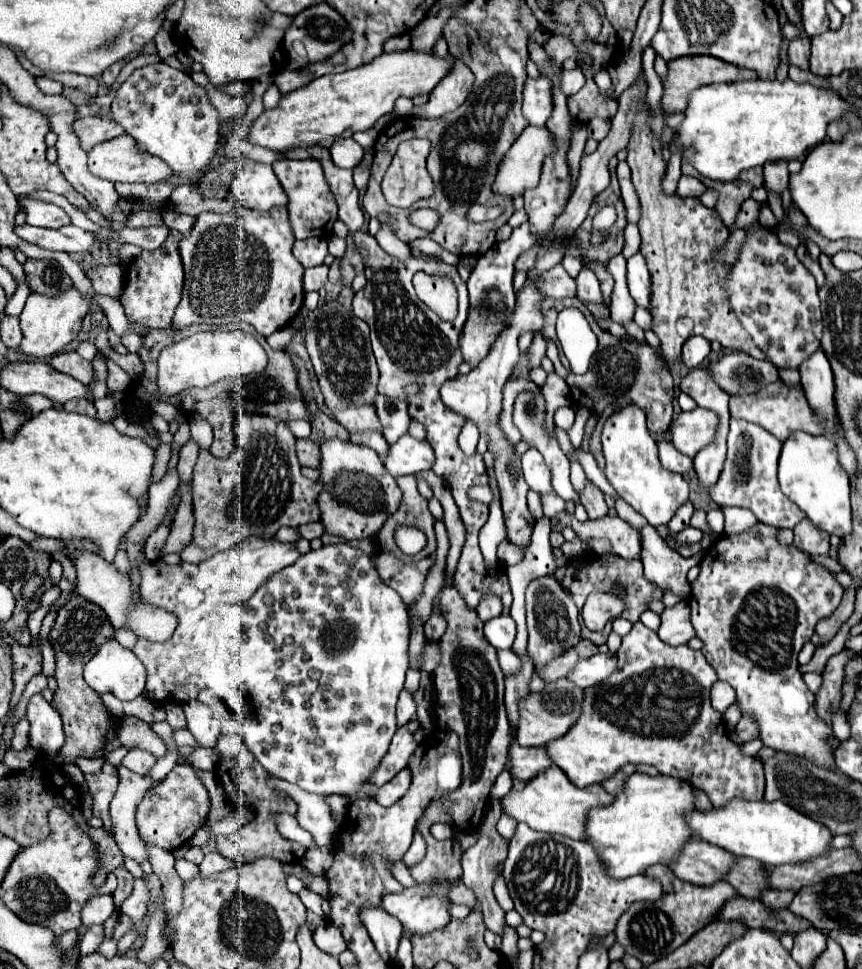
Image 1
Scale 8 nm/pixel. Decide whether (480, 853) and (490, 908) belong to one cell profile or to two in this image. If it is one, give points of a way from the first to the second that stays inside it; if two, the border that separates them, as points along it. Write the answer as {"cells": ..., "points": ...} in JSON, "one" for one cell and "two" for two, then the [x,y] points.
{"cells":"one","points":[[485,880]]}

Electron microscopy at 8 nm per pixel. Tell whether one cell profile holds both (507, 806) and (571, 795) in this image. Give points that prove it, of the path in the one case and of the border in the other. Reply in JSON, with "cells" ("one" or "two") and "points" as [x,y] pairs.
{"cells":"one","points":[[539,799]]}

